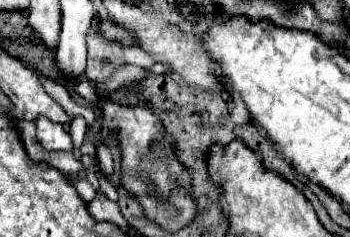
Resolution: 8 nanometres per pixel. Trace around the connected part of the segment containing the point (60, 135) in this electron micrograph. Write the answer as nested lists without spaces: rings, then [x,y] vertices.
[[[45,117],[35,119],[37,125],[37,139],[47,151],[73,151],[73,143],[69,133],[65,131],[65,125],[53,123]]]

